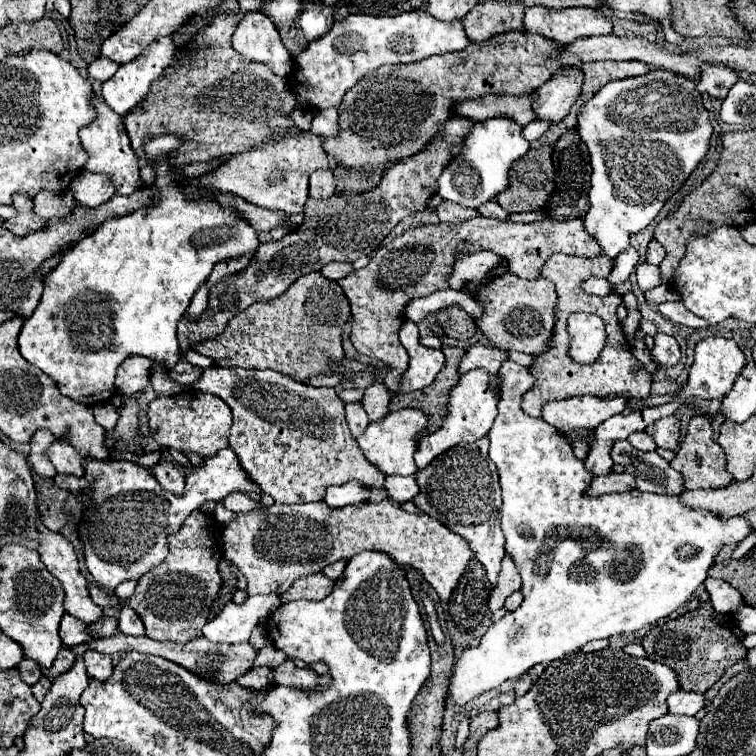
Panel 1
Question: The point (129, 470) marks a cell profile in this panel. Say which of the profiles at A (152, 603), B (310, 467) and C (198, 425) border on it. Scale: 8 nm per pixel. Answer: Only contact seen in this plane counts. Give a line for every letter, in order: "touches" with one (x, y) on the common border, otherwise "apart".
A: touches (167, 543)
B: touches (242, 469)
C: touches (215, 453)

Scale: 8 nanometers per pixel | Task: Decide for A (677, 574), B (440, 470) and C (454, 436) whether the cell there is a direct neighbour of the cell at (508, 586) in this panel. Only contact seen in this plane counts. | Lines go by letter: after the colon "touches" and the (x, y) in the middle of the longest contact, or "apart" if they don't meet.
A: touches (517, 569)
B: touches (499, 571)
C: apart

